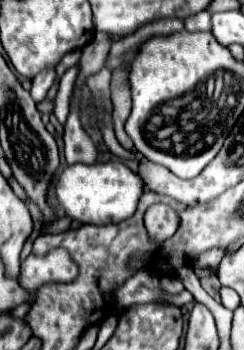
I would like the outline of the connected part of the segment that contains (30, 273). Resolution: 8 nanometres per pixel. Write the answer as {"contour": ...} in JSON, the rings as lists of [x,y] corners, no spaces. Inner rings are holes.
{"contour":[[[55,248],[47,256],[29,256],[21,262],[23,286],[37,290],[45,282],[71,282],[77,278],[77,264],[67,250]]]}

